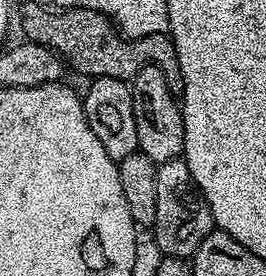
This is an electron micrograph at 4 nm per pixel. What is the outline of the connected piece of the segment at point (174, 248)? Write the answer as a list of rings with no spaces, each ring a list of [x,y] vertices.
[[[178,158],[158,164],[155,178],[155,222],[151,229],[151,236],[157,241],[162,257],[192,257],[203,242],[203,238],[207,238],[207,234],[214,231],[214,228],[211,210],[203,198],[201,187],[195,182],[195,178],[191,178],[191,170],[186,166],[184,159]]]

